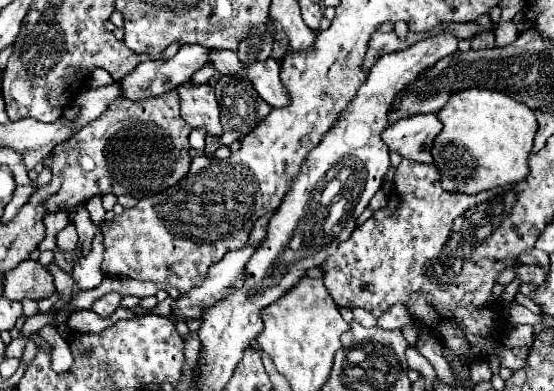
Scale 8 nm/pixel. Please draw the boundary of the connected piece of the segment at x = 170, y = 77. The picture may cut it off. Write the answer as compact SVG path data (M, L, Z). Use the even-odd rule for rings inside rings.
M182 45L180 51L170 57L170 59L148 59L148 61L142 61L132 73L128 73L120 83L124 87L124 97L128 99L146 99L146 97L156 97L156 95L162 95L170 89L176 89L178 85L190 81L190 77L202 69L204 65L208 65L208 53L212 49L208 47L202 47L202 45Z

